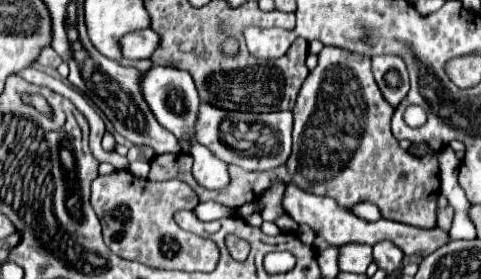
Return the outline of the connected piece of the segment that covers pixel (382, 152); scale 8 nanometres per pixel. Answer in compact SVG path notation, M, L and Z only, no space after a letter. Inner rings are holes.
M324 47L318 55L316 69L306 77L294 107L294 145L292 155L286 161L286 169L292 175L292 183L308 193L326 195L336 199L344 209L352 209L362 201L374 203L384 219L432 229L436 225L436 209L440 195L440 165L438 153L416 157L402 149L394 139L388 125L388 103L382 99L374 81L370 59L354 55L338 47Z

